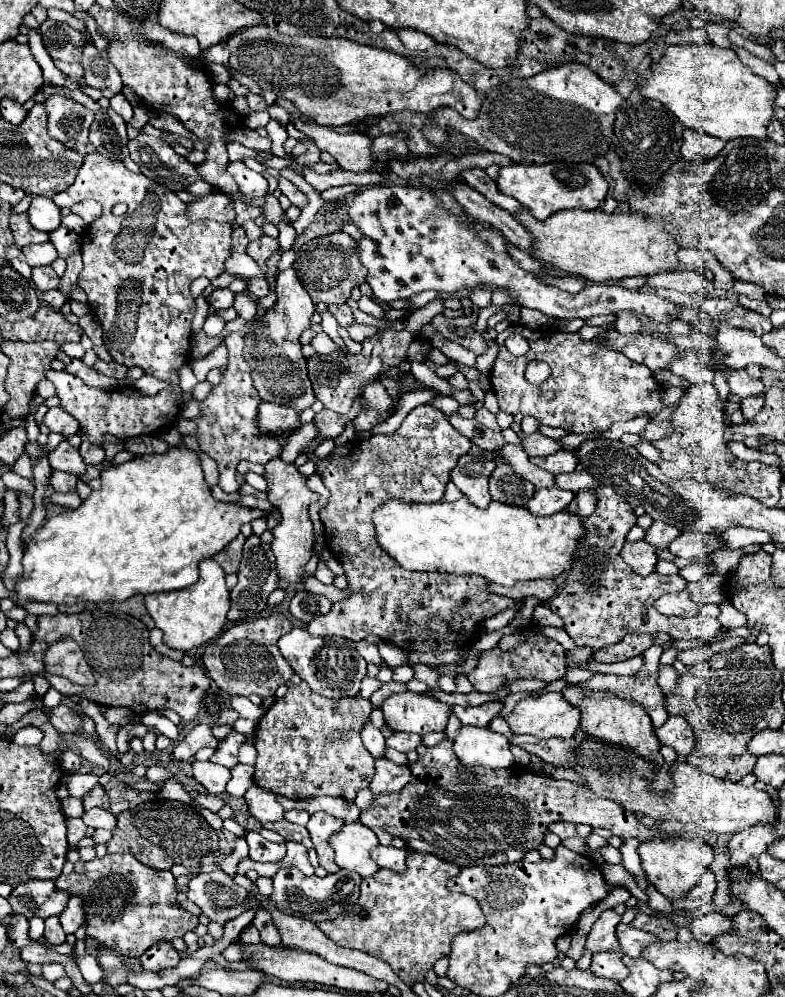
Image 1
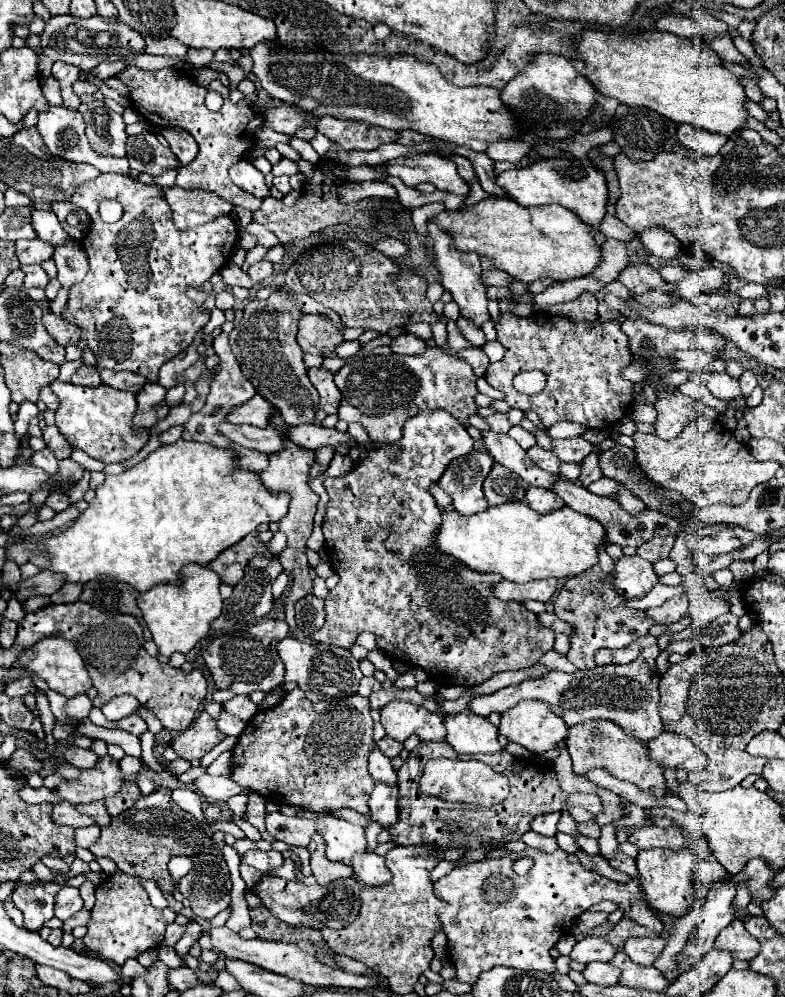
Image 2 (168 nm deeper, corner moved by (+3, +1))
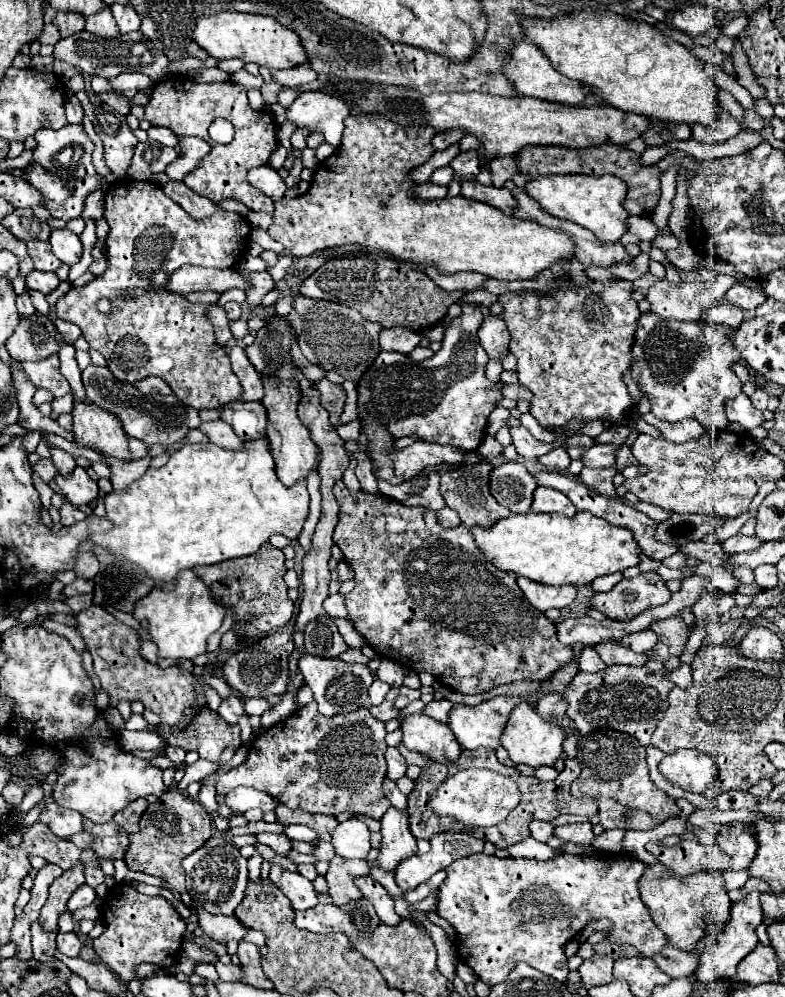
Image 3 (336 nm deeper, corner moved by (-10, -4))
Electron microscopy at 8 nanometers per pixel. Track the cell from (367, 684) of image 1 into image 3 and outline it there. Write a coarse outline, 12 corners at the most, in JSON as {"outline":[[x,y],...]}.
{"outline":[[375,679],[369,687],[371,705],[383,703],[389,685]]}

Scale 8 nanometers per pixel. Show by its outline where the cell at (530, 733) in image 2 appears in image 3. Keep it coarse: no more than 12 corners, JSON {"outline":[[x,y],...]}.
{"outline":[[519,703],[499,743],[509,759],[553,765],[563,753],[561,727]]}

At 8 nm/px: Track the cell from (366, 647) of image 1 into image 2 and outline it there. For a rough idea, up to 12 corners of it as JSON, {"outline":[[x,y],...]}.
{"outline":[[382,650],[368,652],[366,658],[384,670],[388,680],[396,681],[398,674],[392,660]]}

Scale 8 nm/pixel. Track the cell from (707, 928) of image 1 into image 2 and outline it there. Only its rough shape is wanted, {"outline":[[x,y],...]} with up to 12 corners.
{"outline":[[742,920],[718,934],[714,948],[750,960],[760,950]]}

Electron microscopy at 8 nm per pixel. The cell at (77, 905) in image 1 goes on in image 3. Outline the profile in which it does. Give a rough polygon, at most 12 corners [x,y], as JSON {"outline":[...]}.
{"outline":[[87,883],[69,897],[67,909],[93,903],[95,889]]}

